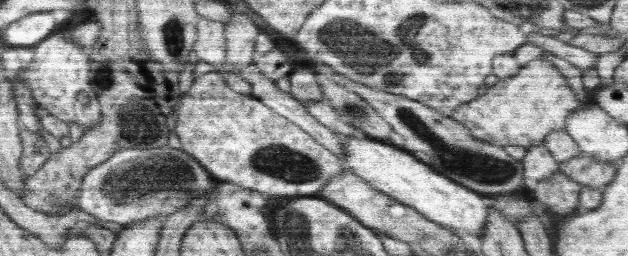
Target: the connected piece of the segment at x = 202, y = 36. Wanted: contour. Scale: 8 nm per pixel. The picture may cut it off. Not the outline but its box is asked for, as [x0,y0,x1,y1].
[193,18,226,68]

